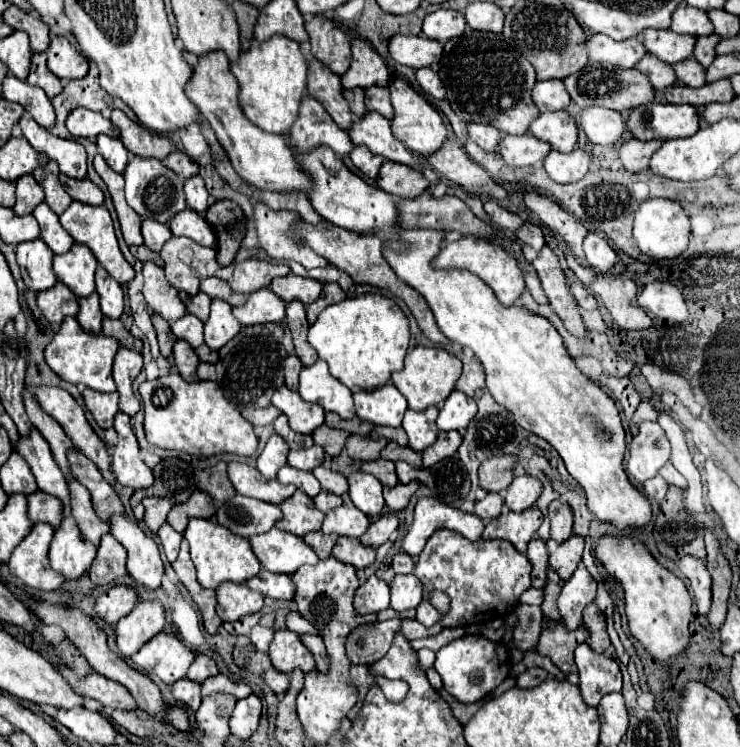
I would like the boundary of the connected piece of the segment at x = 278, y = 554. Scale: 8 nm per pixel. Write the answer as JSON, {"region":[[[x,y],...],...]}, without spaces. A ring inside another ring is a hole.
{"region":[[[275,527],[263,535],[255,535],[249,539],[253,553],[261,561],[261,565],[269,571],[277,573],[295,573],[301,565],[317,563],[315,551],[297,535],[277,531]]]}

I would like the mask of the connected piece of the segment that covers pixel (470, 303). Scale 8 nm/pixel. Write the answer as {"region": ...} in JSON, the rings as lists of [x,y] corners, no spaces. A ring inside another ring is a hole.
{"region":[[[409,229],[405,231],[405,237],[413,241],[413,249],[409,253],[389,253],[389,249],[383,249],[389,265],[397,273],[401,281],[411,285],[415,291],[419,291],[425,301],[429,303],[429,309],[435,315],[435,321],[443,335],[449,341],[455,341],[475,353],[475,357],[483,363],[485,375],[487,375],[487,389],[493,395],[493,399],[507,407],[515,421],[535,433],[537,437],[545,439],[565,461],[565,467],[571,477],[575,477],[581,487],[587,493],[587,505],[591,513],[601,519],[613,523],[619,531],[627,527],[641,527],[651,519],[651,505],[649,501],[629,483],[625,471],[623,471],[623,455],[625,455],[625,429],[619,419],[619,411],[613,403],[613,399],[591,379],[587,379],[573,363],[573,359],[567,355],[565,345],[557,329],[541,315],[535,315],[523,307],[503,307],[491,287],[487,287],[477,275],[469,271],[459,269],[445,269],[435,271],[429,261],[439,253],[443,231],[435,229]]]}

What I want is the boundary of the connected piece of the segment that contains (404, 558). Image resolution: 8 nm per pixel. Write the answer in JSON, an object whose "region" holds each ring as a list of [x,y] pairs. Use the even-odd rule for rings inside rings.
{"region":[[[399,553],[393,557],[391,567],[395,573],[413,573],[413,559],[407,553]]]}

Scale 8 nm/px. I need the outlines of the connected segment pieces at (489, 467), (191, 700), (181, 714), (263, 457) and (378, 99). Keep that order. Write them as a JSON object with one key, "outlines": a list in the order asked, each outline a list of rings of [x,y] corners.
{"outlines":[[[[497,455],[497,457],[483,461],[479,467],[481,489],[485,489],[487,493],[491,493],[491,491],[499,493],[499,491],[507,489],[509,483],[513,481],[513,475],[511,475],[513,463],[515,463],[513,455]]],[[[181,679],[171,687],[171,693],[181,705],[189,707],[191,711],[197,711],[201,705],[201,685],[197,685],[195,681]]],[[[167,707],[167,721],[169,721],[175,729],[189,731],[189,719],[187,719],[185,709],[179,709],[179,707]]],[[[271,435],[265,449],[257,457],[257,469],[263,477],[275,479],[277,471],[287,463],[287,443],[279,435]]],[[[389,87],[365,89],[365,105],[369,111],[377,111],[387,119],[393,119],[393,105],[389,99]]]]}

